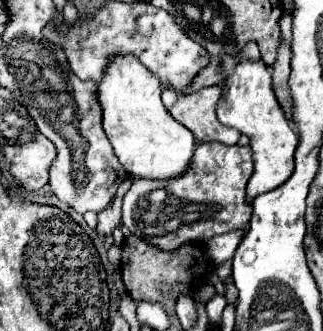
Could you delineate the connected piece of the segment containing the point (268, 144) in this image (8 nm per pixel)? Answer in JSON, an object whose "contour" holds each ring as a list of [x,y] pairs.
{"contour":[[[247,44],[247,48],[241,50],[239,56],[227,56],[227,60],[223,60],[223,68],[227,80],[223,84],[223,94],[217,104],[217,118],[223,126],[237,128],[251,140],[255,172],[247,184],[247,194],[249,198],[255,198],[257,194],[275,190],[291,176],[295,168],[293,154],[299,144],[299,136],[283,116],[283,110],[273,94],[271,72],[263,64],[255,44]]]}

